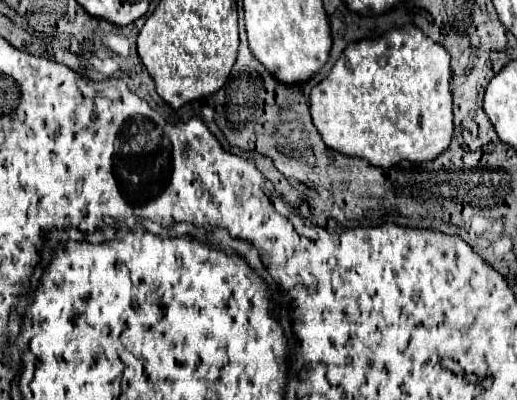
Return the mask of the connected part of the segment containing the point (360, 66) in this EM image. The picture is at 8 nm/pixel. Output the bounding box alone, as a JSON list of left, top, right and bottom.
[310,24,452,168]

